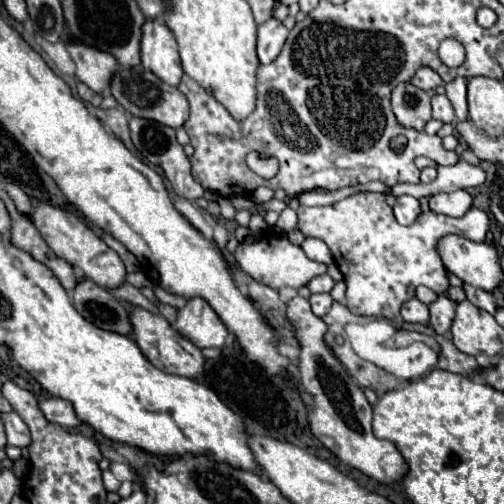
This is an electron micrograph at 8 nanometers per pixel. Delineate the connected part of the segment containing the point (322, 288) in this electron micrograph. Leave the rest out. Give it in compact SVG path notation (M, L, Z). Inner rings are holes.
M322 274L322 276L316 276L308 282L308 290L314 294L314 292L330 292L334 286L334 280L328 276L328 274Z

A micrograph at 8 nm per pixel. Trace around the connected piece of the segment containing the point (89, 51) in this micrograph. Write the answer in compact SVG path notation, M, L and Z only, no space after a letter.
M68 42L66 50L76 64L78 80L92 88L96 94L102 94L118 68L116 58L80 42Z

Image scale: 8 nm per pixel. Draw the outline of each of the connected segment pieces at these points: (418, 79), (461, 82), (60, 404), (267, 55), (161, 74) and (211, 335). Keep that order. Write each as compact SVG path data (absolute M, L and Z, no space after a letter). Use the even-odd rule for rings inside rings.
M420 68L410 82L422 90L436 90L440 84L444 84L444 80L432 68Z
M454 78L452 82L446 84L446 96L452 102L452 108L456 112L456 118L468 120L468 106L466 106L466 78Z
M46 398L46 400L40 400L38 406L40 406L42 414L44 414L50 422L56 422L56 424L66 426L66 428L76 428L76 426L80 426L80 420L76 418L74 406L72 406L72 402L68 402L68 400L62 400L62 398Z
M270 18L268 22L258 26L258 58L262 64L270 64L280 54L284 42L288 38L288 28L276 20Z
M146 20L142 28L140 56L145 71L154 72L160 80L178 86L182 78L178 44L162 20Z
M192 298L186 302L186 306L178 312L174 328L198 348L224 346L228 338L226 326L202 298Z

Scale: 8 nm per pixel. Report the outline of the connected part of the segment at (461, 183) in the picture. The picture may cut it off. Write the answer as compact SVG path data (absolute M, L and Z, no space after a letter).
M460 160L454 166L440 166L440 174L430 184L396 184L392 186L394 196L410 194L414 198L434 196L438 192L454 192L454 190L470 190L478 188L486 182L486 172L478 166Z

